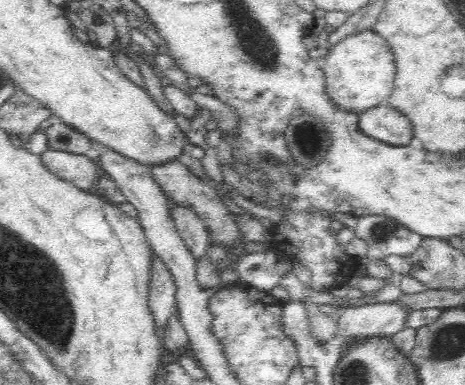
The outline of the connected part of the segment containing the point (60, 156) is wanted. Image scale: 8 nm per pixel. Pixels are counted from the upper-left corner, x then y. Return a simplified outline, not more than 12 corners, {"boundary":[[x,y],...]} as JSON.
{"boundary":[[48,148],[40,157],[57,177],[94,189],[100,170],[90,155]]}

